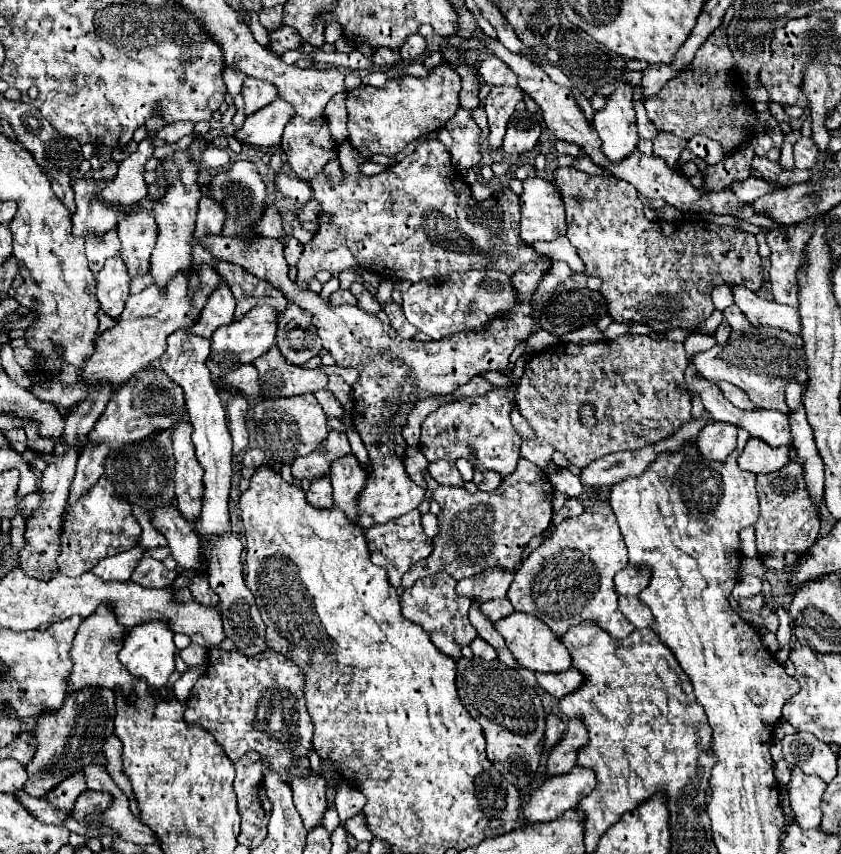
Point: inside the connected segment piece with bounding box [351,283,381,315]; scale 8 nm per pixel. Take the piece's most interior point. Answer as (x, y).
(368, 302)

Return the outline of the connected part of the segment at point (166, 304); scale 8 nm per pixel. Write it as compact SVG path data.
M201 265L197 273L201 289L191 299L187 299L189 271L177 273L177 277L173 277L163 291L153 283L145 287L141 293L129 295L123 315L117 319L117 325L105 331L101 337L97 337L95 353L89 357L89 361L85 361L83 367L83 381L89 383L93 381L93 377L105 377L111 385L123 385L125 381L129 381L133 371L143 369L151 361L159 359L167 349L167 337L179 329L189 329L201 315L207 297L223 281L213 265Z

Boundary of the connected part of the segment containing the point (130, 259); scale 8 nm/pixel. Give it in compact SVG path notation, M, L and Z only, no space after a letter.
M145 197L137 203L137 211L119 221L117 233L121 239L121 259L127 265L129 277L149 271L149 257L157 241L157 225L151 213L151 201Z

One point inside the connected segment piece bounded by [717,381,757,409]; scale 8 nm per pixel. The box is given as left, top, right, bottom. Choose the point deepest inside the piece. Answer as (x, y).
(734, 394)

